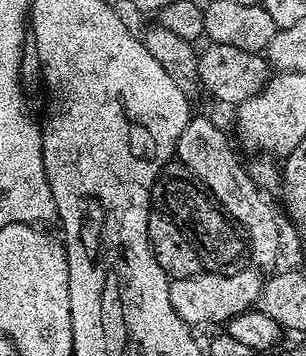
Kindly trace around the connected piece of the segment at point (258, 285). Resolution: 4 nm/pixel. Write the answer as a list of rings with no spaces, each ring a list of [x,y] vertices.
[[[244,267],[236,273],[208,273],[206,271],[192,277],[176,277],[171,281],[171,302],[173,311],[186,325],[219,325],[231,321],[239,313],[248,312],[256,304],[263,289],[264,278],[255,267]]]

